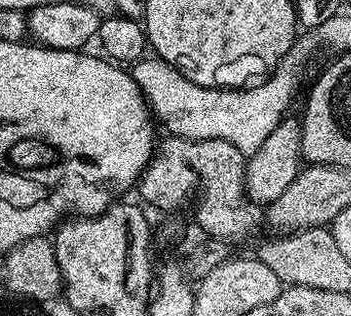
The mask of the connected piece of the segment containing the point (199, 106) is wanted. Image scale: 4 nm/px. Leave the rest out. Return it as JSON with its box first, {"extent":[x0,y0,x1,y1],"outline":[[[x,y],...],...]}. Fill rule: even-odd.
{"extent":[131,46,305,154],"outline":[[[301,46],[293,47],[280,64],[264,77],[260,82],[244,88],[204,88],[195,82],[188,80],[177,68],[172,68],[167,62],[163,62],[155,54],[146,55],[132,65],[131,75],[133,81],[139,86],[139,90],[148,100],[150,109],[156,123],[166,129],[168,135],[187,138],[188,140],[222,140],[231,142],[239,151],[246,154],[259,150],[263,146],[263,138],[279,126],[281,120],[286,119],[289,103],[297,92],[297,83],[301,80],[301,67],[305,64],[305,52]]]}

